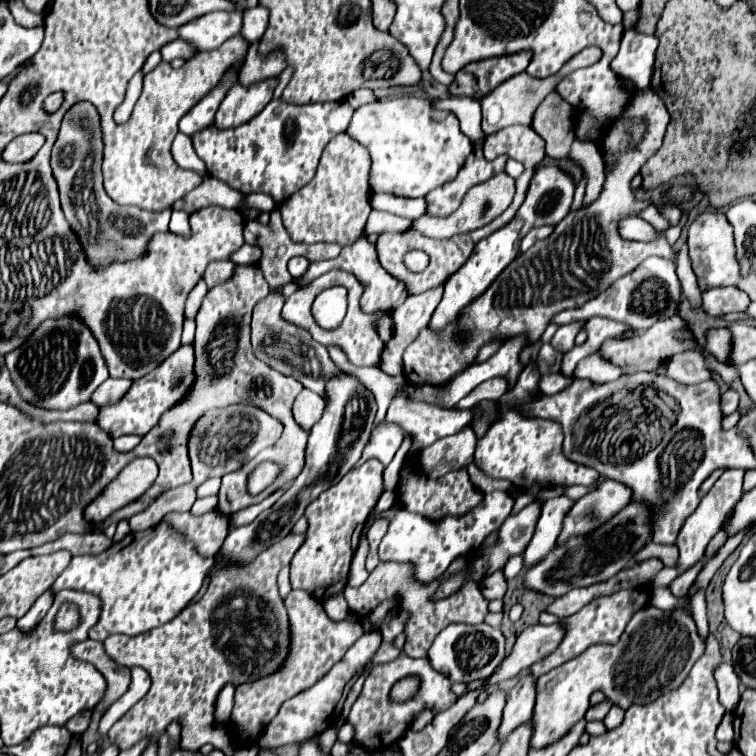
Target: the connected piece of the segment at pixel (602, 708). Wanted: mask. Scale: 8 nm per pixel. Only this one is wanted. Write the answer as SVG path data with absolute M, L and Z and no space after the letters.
M604 701L604 703L596 705L596 707L590 707L586 711L586 721L602 721L606 717L606 713L610 711L610 707L612 707L610 701Z

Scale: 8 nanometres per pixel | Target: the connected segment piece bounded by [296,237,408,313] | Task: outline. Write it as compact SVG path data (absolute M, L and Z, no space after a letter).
M360 237L360 239L354 241L352 245L346 245L346 247L342 249L342 253L340 253L336 259L332 259L332 261L310 263L306 275L300 277L300 279L296 279L296 281L302 283L302 285L308 285L310 281L314 281L316 277L324 275L324 273L326 273L328 269L332 269L332 267L338 267L338 269L344 269L344 271L356 275L358 281L362 281L362 283L366 285L366 291L364 291L364 295L362 295L362 309L364 309L366 313L380 311L380 309L392 311L392 309L396 309L398 305L402 305L404 299L408 297L408 293L404 293L404 285L400 285L400 281L396 281L394 277L390 277L390 275L384 271L384 267L378 263L378 257L376 257L376 245L370 243L366 237Z

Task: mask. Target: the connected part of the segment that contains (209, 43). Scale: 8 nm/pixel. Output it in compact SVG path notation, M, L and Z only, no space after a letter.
M242 7L208 13L204 17L198 17L196 21L190 21L188 25L182 25L178 29L178 35L180 39L196 45L200 51L218 49L226 39L240 35L242 13Z

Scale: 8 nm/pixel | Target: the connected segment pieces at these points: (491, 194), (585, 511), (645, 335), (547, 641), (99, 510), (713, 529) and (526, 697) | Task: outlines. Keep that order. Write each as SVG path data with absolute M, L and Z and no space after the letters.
M496 175L496 177L490 177L488 181L472 187L462 205L456 209L456 213L452 213L450 217L430 217L430 215L424 215L420 219L416 219L412 223L414 229L418 229L420 233L428 235L428 237L434 237L434 239L448 239L448 237L454 237L454 235L460 235L460 233L468 233L468 231L474 231L474 229L480 229L484 225L488 225L492 219L496 219L502 211L506 211L506 207L512 203L512 197L514 197L514 179L508 177L508 175Z
M606 479L596 491L584 495L574 503L568 517L564 519L564 529L558 537L558 545L572 535L592 533L592 529L600 527L604 521L616 515L630 499L632 491L624 483Z
M674 315L666 321L660 321L656 325L652 325L650 329L646 331L640 331L636 337L628 337L628 339L608 339L604 345L600 345L598 353L618 365L622 369L622 373L638 373L638 371L648 371L648 373L654 373L658 369L660 363L668 361L670 357L678 355L678 353L684 353L684 351L690 351L692 349L692 341L686 341L678 331L682 327L690 327L688 321L684 321L680 315Z
M560 623L526 627L518 635L512 653L500 663L498 671L488 679L488 685L482 687L480 691L486 691L488 687L496 685L496 681L510 679L510 677L518 675L520 671L530 669L536 661L540 661L546 655L550 655L560 645L564 635L566 635L566 629Z
M152 457L132 459L120 471L116 481L112 481L108 485L108 489L104 493L100 493L100 497L96 497L96 501L92 501L92 505L88 505L88 509L84 511L86 521L100 523L110 513L114 513L120 507L128 505L130 501L138 499L154 483L156 475L158 475L158 465Z
M726 469L722 473L722 477L714 483L714 487L706 493L706 497L700 501L698 509L684 521L684 525L682 525L682 529L678 533L678 541L676 541L678 551L680 551L680 557L678 557L678 561L676 561L674 567L664 567L662 569L662 585L670 585L678 575L682 575L690 567L694 567L696 561L702 561L704 551L706 551L706 545L718 533L718 529L720 529L724 517L728 515L728 511L732 511L734 505L742 497L742 477L744 477L744 471L742 469Z
M526 675L508 693L508 701L500 725L500 739L508 735L512 729L516 729L516 725L522 725L524 721L532 719L534 701L536 701L536 677Z

